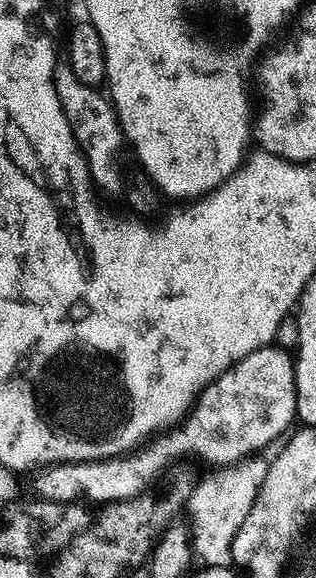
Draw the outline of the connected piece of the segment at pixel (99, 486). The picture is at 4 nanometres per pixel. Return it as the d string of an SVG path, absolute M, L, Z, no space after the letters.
M274 344L263 346L257 352L249 352L249 356L209 383L196 398L181 428L172 428L142 448L118 458L61 462L58 466L40 469L34 475L35 490L39 493L36 495L45 502L79 502L84 494L88 503L98 504L136 498L150 487L147 485L159 473L162 475L168 467L185 460L183 458L189 454L197 454L212 462L210 465L215 468L228 466L266 451L270 441L279 433L290 431L291 422L295 421L295 364L292 355Z

